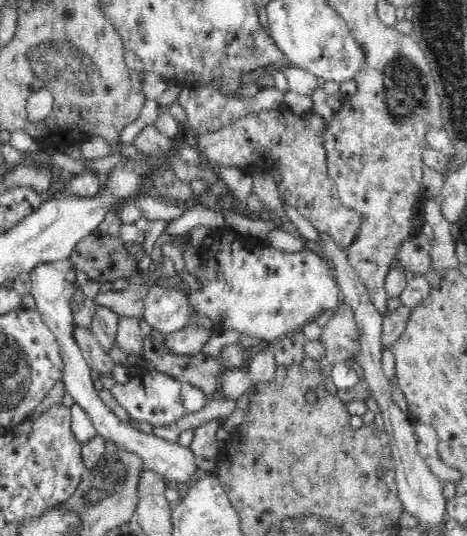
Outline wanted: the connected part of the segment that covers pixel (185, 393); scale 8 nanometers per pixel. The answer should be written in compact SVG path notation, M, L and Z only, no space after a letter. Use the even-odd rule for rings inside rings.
M146 368L133 371L129 378L125 386L117 384L110 390L112 397L124 407L132 419L146 421L156 427L168 427L178 422L184 415L200 411L210 398L199 388L159 372L150 373Z

